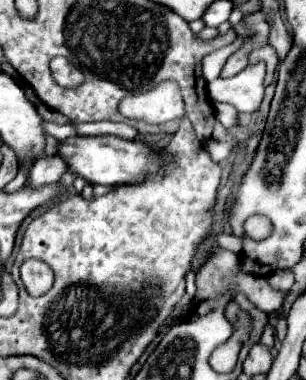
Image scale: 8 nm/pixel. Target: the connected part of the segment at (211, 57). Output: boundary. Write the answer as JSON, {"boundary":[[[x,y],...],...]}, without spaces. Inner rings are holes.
{"boundary":[[[238,37],[235,42],[228,45],[227,48],[221,48],[205,56],[202,60],[202,76],[207,83],[217,79],[220,72],[230,55],[240,49],[243,39]]]}

